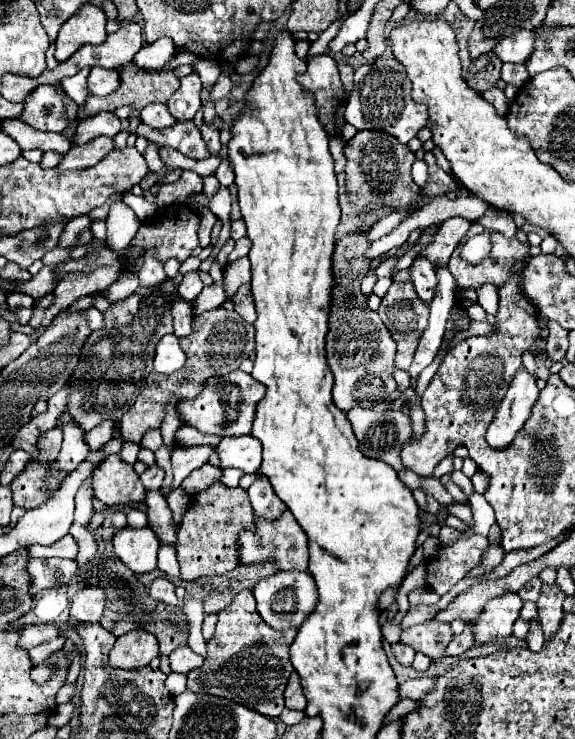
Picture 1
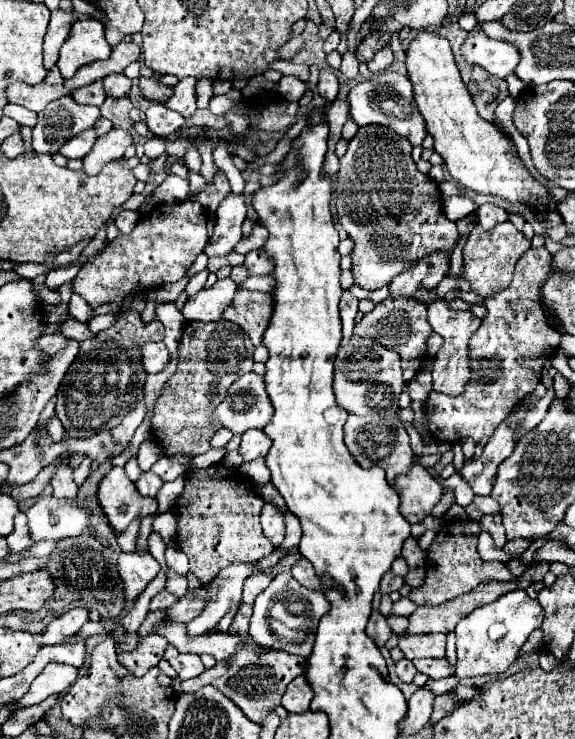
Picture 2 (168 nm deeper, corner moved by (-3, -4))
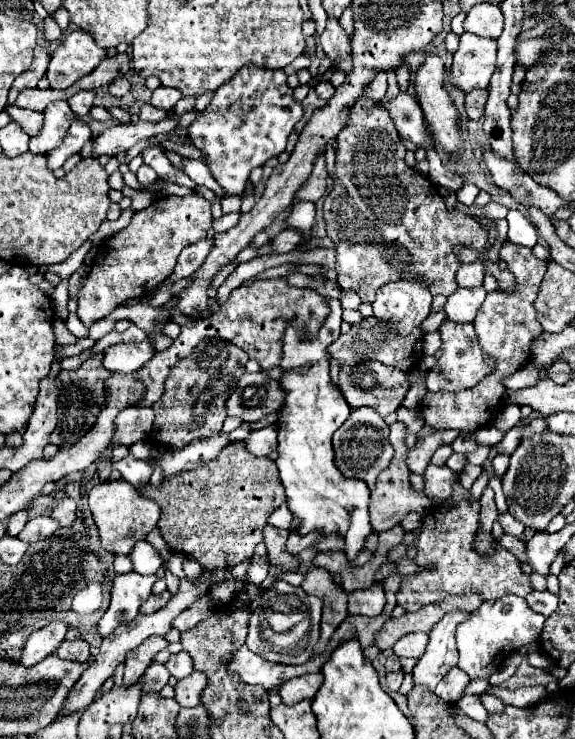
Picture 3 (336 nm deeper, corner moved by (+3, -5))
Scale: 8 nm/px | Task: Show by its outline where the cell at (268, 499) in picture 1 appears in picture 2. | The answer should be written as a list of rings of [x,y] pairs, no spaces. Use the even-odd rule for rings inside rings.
[[[266,503],[266,507],[262,509],[262,515],[260,515],[260,521],[262,521],[262,529],[264,529],[264,535],[274,543],[274,547],[280,547],[282,541],[284,541],[284,515],[278,507]]]

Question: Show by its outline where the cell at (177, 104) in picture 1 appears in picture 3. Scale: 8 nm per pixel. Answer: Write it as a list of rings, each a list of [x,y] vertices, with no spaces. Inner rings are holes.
[[[160,86],[160,88],[156,88],[156,90],[154,90],[154,94],[152,94],[152,106],[172,112],[172,110],[174,110],[174,106],[176,106],[176,102],[178,102],[180,98],[182,98],[182,92],[180,92],[180,90]]]

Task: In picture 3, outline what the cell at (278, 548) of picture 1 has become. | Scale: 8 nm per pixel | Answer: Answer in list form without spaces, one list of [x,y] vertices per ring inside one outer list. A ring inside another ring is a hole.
[[[312,566],[306,572],[302,588],[304,588],[306,594],[314,594],[324,602],[320,640],[314,646],[314,652],[312,652],[312,658],[316,658],[326,650],[330,636],[340,626],[340,622],[344,622],[344,618],[348,616],[348,610],[346,610],[348,596],[344,592],[344,588],[332,580],[332,574],[328,570],[320,568],[320,566]]]

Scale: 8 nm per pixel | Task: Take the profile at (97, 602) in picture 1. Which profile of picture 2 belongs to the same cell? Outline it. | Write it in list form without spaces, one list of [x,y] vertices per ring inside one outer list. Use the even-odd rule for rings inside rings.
[[[82,607],[70,609],[68,613],[54,619],[46,627],[46,631],[42,633],[42,645],[58,645],[58,643],[62,643],[60,639],[76,635],[86,621],[88,621],[88,611],[86,609],[82,609]]]

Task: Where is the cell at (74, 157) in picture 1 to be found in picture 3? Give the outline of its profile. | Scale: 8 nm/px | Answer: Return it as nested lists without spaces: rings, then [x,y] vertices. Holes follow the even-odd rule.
[[[166,118],[164,122],[158,122],[158,124],[150,124],[150,122],[136,122],[136,124],[116,124],[116,126],[110,126],[108,130],[104,130],[100,136],[94,138],[94,148],[92,148],[92,158],[100,158],[102,154],[106,156],[116,156],[120,152],[128,152],[138,140],[142,138],[150,138],[152,134],[166,134],[170,130],[176,128],[176,122],[172,118]]]

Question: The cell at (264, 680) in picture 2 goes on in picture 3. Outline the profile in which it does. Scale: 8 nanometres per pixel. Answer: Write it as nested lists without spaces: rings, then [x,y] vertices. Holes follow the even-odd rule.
[[[192,672],[192,676],[178,680],[176,684],[176,702],[180,706],[196,706],[200,702],[200,694],[206,686],[204,672]]]

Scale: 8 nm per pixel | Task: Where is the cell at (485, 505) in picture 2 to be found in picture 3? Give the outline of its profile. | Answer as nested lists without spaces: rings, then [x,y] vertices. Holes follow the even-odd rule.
[[[498,512],[498,518],[496,518],[498,522],[500,522],[500,526],[506,530],[506,534],[512,534],[512,536],[522,536],[524,534],[524,528],[520,526],[520,522],[516,522],[516,518],[512,518],[512,514],[508,514],[508,512]]]

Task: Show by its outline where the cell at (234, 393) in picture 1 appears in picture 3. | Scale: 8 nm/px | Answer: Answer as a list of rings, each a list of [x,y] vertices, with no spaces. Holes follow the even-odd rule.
[[[244,372],[226,402],[226,414],[244,422],[256,422],[274,414],[284,404],[276,380],[264,372]]]

